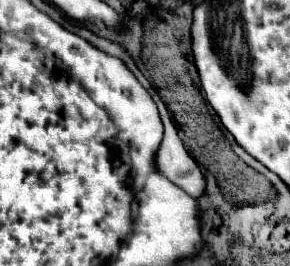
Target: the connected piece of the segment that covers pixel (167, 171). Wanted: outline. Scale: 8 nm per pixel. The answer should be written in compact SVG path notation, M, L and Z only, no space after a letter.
M148 85L150 95L156 95L154 101L160 109L160 117L164 123L164 141L156 153L156 163L160 173L164 173L168 179L172 179L180 189L184 189L190 197L200 197L206 191L206 181L202 177L200 167L196 165L196 161L188 155L188 151L184 149L178 131L172 123L172 117L166 109L166 105L162 103L162 99L158 97L156 89L152 85Z

